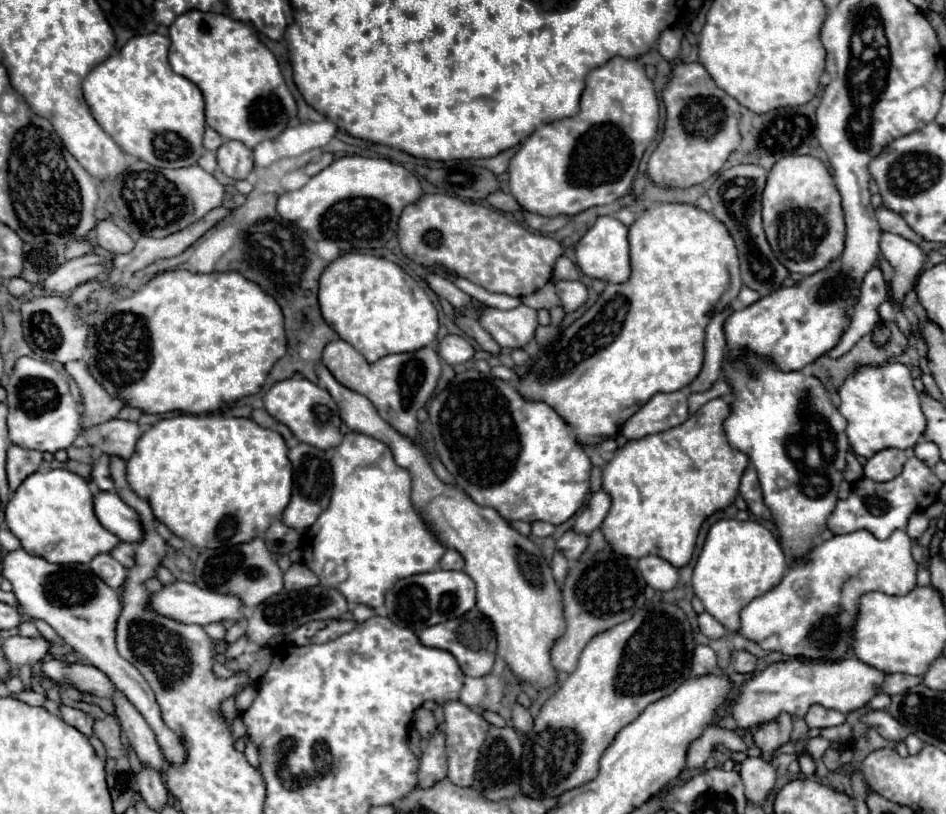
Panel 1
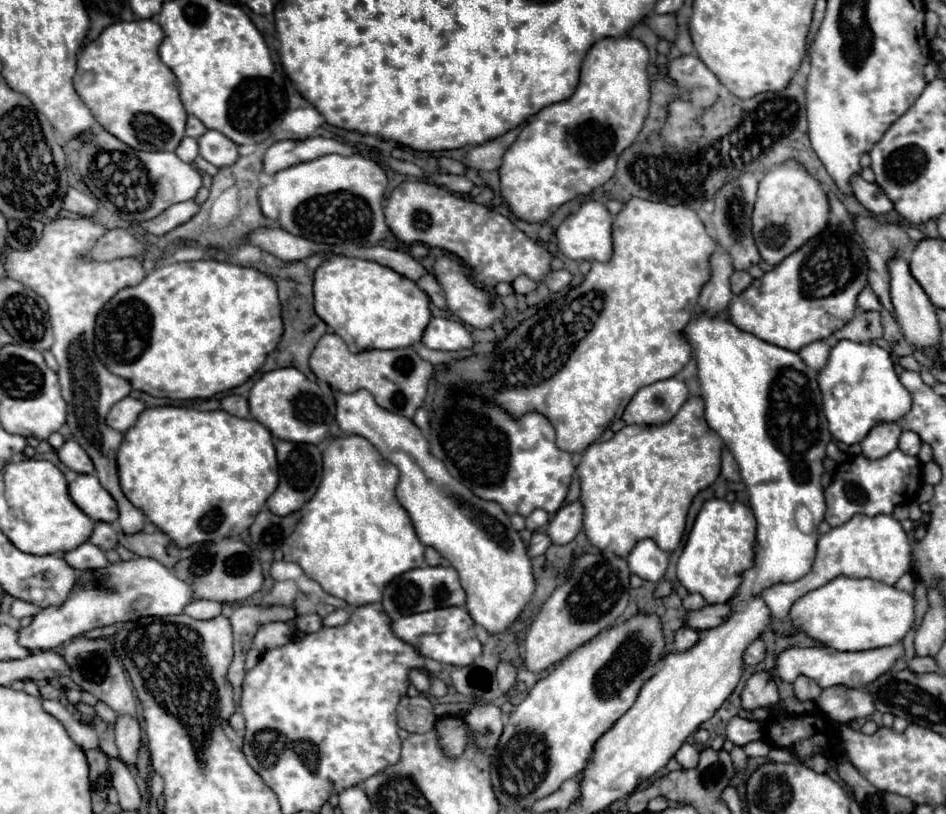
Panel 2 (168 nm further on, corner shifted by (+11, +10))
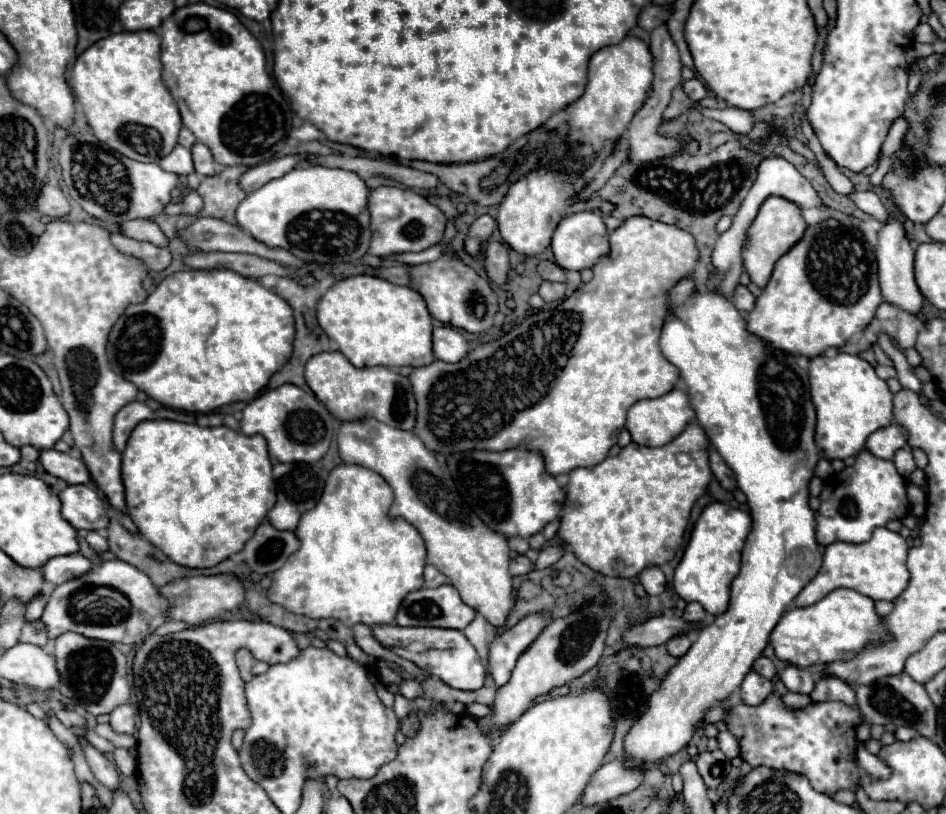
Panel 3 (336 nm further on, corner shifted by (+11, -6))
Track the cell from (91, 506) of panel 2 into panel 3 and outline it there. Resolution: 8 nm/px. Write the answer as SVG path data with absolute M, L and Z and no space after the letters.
M69 484L59 492L61 514L77 530L105 530L109 524L107 506L91 484Z

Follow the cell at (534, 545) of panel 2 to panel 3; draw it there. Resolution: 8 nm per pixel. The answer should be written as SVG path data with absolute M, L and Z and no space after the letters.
M515 556L515 558L511 560L511 564L509 564L509 572L511 572L513 576L523 576L523 574L527 574L529 570L531 570L531 562L529 562L527 556Z

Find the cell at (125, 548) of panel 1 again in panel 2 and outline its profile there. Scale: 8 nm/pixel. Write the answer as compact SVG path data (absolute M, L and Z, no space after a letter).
M97 522L97 526L95 526L89 542L95 544L95 546L99 546L99 548L103 548L103 550L115 550L117 544L119 544L117 536L119 536L119 534L117 534L117 530L115 530L111 524L107 524L107 522Z

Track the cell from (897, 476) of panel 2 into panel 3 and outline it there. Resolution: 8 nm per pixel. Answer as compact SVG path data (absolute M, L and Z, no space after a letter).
M869 450L859 452L853 466L833 474L825 482L819 500L821 506L815 512L815 538L823 546L833 542L865 542L875 528L885 526L889 520L901 520L911 512L911 504L905 496L905 478L891 460L877 460Z

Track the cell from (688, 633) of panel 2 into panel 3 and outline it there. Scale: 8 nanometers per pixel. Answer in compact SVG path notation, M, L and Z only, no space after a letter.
M681 634L681 636L673 636L673 640L669 640L665 646L667 646L669 654L673 654L673 656L681 658L681 656L689 650L691 642L693 642L693 638L691 638L689 634Z

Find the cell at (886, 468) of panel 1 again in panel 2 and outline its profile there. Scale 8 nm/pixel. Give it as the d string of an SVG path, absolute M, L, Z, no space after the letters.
M897 422L879 424L861 442L861 454L865 458L869 458L869 460L879 460L879 458L887 456L889 452L893 452L897 448L901 432L903 430L901 430L901 426Z

